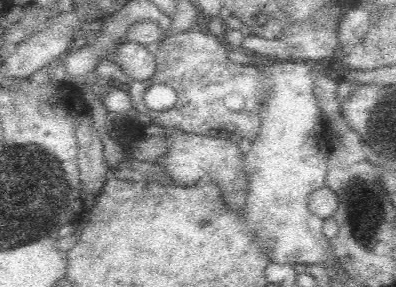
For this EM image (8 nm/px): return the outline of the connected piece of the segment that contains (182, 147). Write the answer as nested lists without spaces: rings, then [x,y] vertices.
[[[166,129],[165,134],[168,131],[171,131],[168,135],[170,146],[169,151],[163,156],[163,162],[170,180],[177,181],[179,185],[192,186],[203,178],[211,178],[220,187],[221,196],[233,211],[245,207],[245,193],[248,193],[249,180],[243,163],[245,154],[241,151],[238,141],[230,137],[223,139],[219,136],[197,135],[173,129]]]

